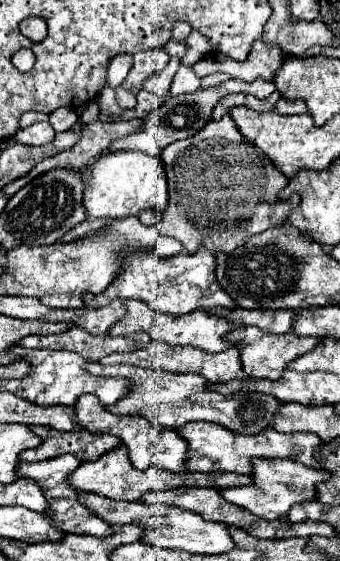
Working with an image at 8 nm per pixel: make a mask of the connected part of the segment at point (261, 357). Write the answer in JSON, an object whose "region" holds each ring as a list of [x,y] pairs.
{"region":[[[236,328],[226,338],[238,344],[244,372],[252,378],[268,378],[268,380],[278,380],[282,376],[282,372],[286,370],[288,362],[296,360],[298,356],[304,356],[306,352],[314,350],[322,342],[320,338],[314,338],[314,336],[294,336],[294,332],[276,336],[276,334],[262,332],[260,328]]]}

